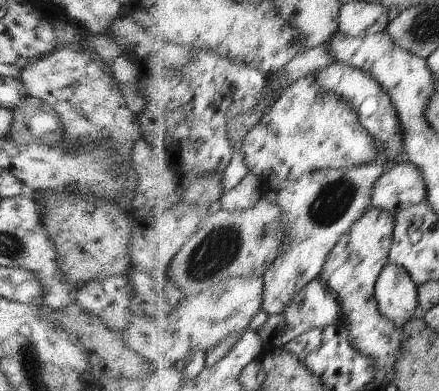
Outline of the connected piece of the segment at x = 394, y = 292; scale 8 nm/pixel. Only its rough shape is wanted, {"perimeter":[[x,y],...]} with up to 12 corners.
{"perimeter":[[390,263],[376,285],[383,315],[399,327],[417,317],[417,285]]}

